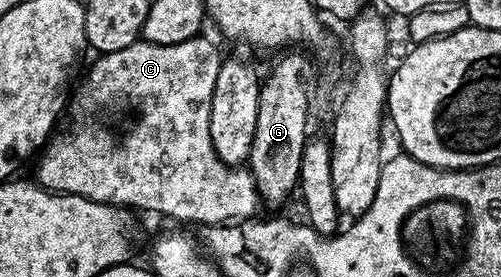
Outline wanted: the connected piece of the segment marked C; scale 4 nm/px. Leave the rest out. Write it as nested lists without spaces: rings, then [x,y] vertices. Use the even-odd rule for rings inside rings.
[[[198,36],[174,46],[138,40],[127,48],[119,48],[119,52],[94,57],[89,79],[77,94],[77,114],[81,119],[70,130],[54,133],[45,143],[36,159],[36,185],[54,194],[74,194],[108,206],[150,210],[177,222],[194,222],[200,228],[252,219],[259,207],[252,171],[228,166],[219,160],[215,144],[211,144],[211,92],[215,92],[223,54],[205,37]],[[116,102],[130,102],[137,109],[137,123],[122,136],[121,142],[107,127],[89,119]]]

